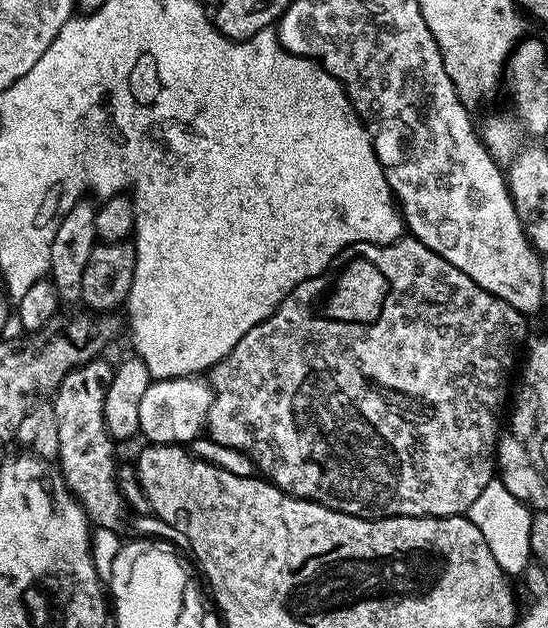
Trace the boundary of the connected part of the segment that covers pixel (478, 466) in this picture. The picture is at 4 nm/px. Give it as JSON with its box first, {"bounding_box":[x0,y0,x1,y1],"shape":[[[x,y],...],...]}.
{"bounding_box":[207,238,526,520],"shape":[[[402,238],[396,240],[394,244],[371,244],[364,249],[368,256],[385,256],[381,260],[381,266],[385,268],[385,272],[389,274],[389,294],[385,298],[383,304],[383,318],[379,322],[379,328],[385,330],[383,336],[387,338],[387,350],[383,356],[351,356],[349,352],[341,352],[337,350],[337,338],[319,338],[321,330],[329,328],[329,324],[321,322],[321,308],[313,306],[313,298],[317,294],[317,298],[321,298],[323,304],[323,296],[327,298],[323,308],[329,308],[329,300],[331,300],[331,286],[329,284],[330,277],[322,274],[311,278],[307,282],[303,282],[299,286],[295,286],[295,290],[291,290],[291,294],[287,294],[287,298],[281,303],[280,308],[277,309],[273,315],[269,316],[263,322],[259,322],[259,326],[255,326],[251,330],[247,330],[247,334],[243,334],[243,338],[239,338],[239,342],[235,342],[235,350],[231,350],[231,354],[224,356],[218,364],[214,364],[211,371],[208,373],[207,379],[213,386],[213,401],[211,402],[211,410],[209,411],[209,422],[207,425],[208,439],[219,442],[223,446],[231,446],[235,450],[245,452],[254,462],[256,471],[260,473],[264,479],[268,480],[270,484],[274,484],[277,488],[282,488],[283,491],[289,493],[290,496],[297,496],[300,500],[313,500],[316,504],[322,504],[328,508],[333,508],[336,512],[343,514],[351,514],[352,516],[361,516],[364,520],[380,520],[382,516],[460,516],[468,513],[471,502],[475,502],[475,498],[479,498],[479,494],[483,494],[483,490],[488,484],[495,479],[495,461],[497,458],[497,441],[503,431],[503,412],[501,416],[501,407],[505,404],[505,395],[510,395],[511,384],[509,388],[509,375],[513,372],[513,363],[518,363],[519,352],[517,356],[517,343],[521,340],[521,335],[525,332],[526,317],[522,313],[517,312],[507,302],[503,302],[499,297],[491,295],[487,290],[483,290],[471,278],[467,278],[467,274],[463,274],[463,270],[459,270],[455,266],[451,266],[451,262],[447,262],[439,254],[435,254],[427,246],[423,246],[423,242],[414,240],[412,238]]]}

